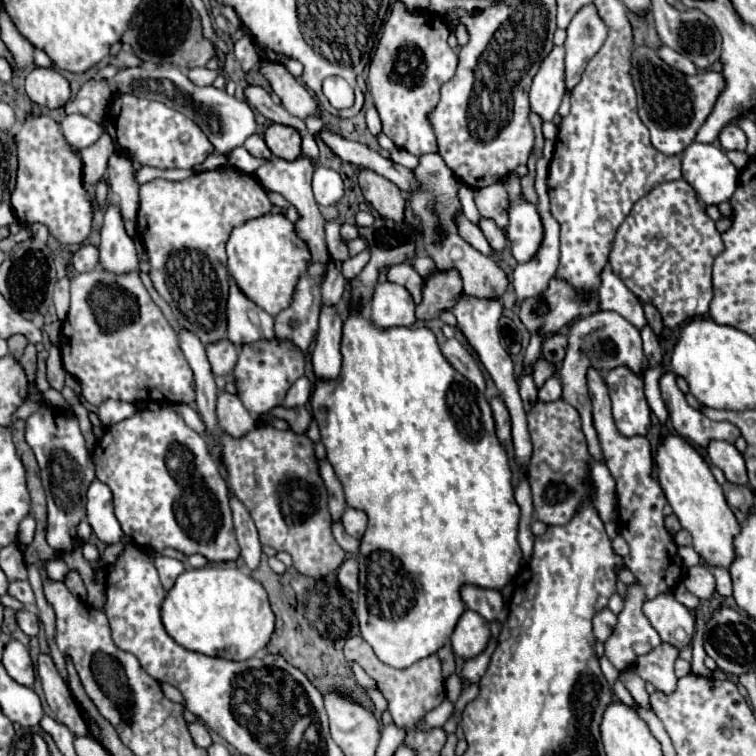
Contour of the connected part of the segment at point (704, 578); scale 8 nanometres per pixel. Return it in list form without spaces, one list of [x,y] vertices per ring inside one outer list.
[[[695,565],[687,569],[685,587],[699,599],[711,599],[711,595],[715,593],[715,579],[705,565]]]

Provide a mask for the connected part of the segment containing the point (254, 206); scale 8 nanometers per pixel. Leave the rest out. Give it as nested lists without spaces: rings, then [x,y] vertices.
[[[219,167],[205,173],[195,173],[183,181],[153,179],[139,189],[139,213],[137,213],[137,237],[141,239],[149,255],[149,277],[155,291],[167,301],[173,317],[183,329],[191,331],[203,345],[217,343],[227,335],[227,293],[229,273],[225,243],[237,225],[249,219],[269,215],[273,205],[259,181],[235,167]]]

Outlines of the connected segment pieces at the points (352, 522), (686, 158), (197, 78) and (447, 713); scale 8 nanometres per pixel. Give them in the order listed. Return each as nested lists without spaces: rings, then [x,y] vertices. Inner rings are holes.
[[[347,509],[345,515],[343,515],[343,527],[345,531],[351,535],[351,537],[363,537],[365,533],[365,527],[367,527],[367,515],[359,509]]]
[[[693,141],[689,147],[685,147],[685,151],[681,155],[681,171],[683,171],[683,179],[693,187],[695,195],[705,205],[719,205],[723,201],[729,201],[729,197],[733,195],[733,191],[737,187],[739,171],[727,159],[725,151],[715,143]]]
[[[191,69],[191,71],[187,73],[187,77],[189,77],[195,85],[211,85],[217,75],[219,75],[219,71],[209,71],[209,69]]]
[[[445,699],[437,709],[433,709],[433,711],[429,711],[427,715],[425,715],[425,719],[421,721],[421,729],[431,729],[431,727],[443,727],[445,725],[445,721],[451,717],[451,713],[453,713],[453,701],[449,701],[449,699]]]

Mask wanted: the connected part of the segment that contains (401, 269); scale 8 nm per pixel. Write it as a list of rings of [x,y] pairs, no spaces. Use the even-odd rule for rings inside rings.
[[[409,263],[391,265],[391,267],[387,269],[387,281],[399,283],[399,285],[407,287],[409,293],[413,295],[415,303],[421,301],[421,285],[423,285],[423,279],[421,279],[421,275],[419,275]]]

